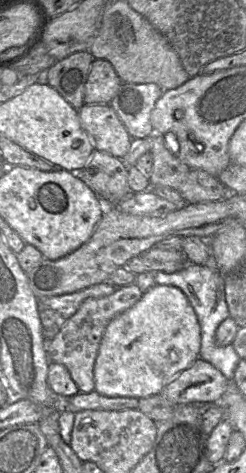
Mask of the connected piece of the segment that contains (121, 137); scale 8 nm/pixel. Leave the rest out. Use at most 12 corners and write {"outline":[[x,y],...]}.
{"outline":[[110,104],[78,115],[96,150],[123,159],[132,137]]}

